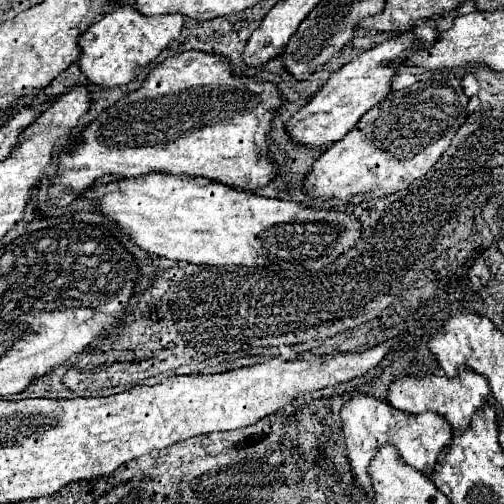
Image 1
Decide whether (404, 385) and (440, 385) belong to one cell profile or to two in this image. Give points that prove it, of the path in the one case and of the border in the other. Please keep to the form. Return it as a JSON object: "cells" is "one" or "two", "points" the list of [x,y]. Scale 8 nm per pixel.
{"cells":"one","points":[[422,390]]}

